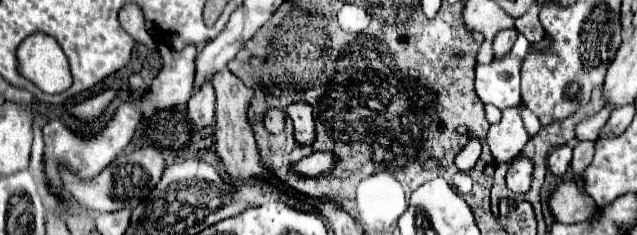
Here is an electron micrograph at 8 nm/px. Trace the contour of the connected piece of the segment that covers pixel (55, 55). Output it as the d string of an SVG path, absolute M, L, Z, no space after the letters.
M29 35L21 43L19 71L45 93L61 93L73 83L67 57L49 35Z

